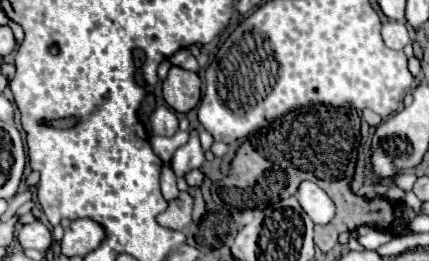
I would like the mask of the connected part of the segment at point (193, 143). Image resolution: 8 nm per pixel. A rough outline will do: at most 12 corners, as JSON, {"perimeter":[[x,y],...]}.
{"perimeter":[[191,132],[187,144],[171,158],[175,176],[201,168],[205,162],[199,136]]}

